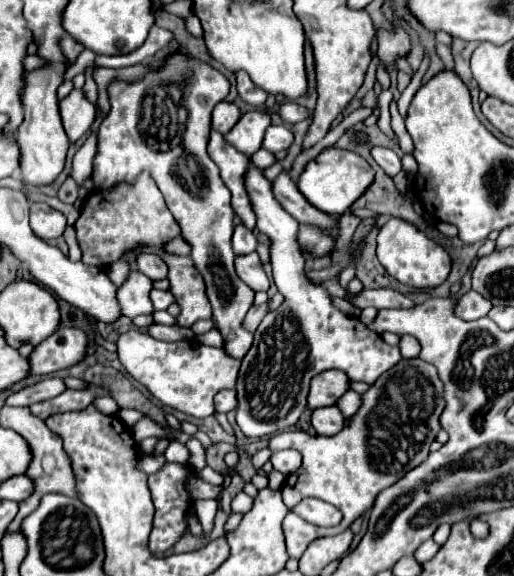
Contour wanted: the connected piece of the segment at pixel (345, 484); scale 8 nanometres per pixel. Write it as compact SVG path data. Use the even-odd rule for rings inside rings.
M421 358L401 360L389 372L385 372L371 388L361 396L363 404L359 412L345 422L345 428L335 436L309 436L303 430L279 432L269 440L269 448L283 450L295 448L303 456L301 468L287 476L283 486L283 502L289 514L283 520L283 532L287 540L289 558L299 560L307 544L315 538L339 534L351 526L355 518L365 514L377 494L397 480L401 480L409 470L417 468L429 456L429 446L441 430L439 416L445 410L445 388L437 374L437 368ZM303 498L321 498L343 512L339 526L321 528L295 516L291 508Z

